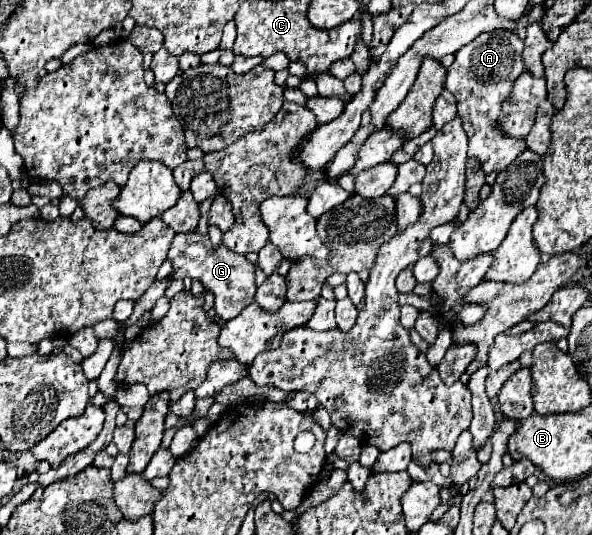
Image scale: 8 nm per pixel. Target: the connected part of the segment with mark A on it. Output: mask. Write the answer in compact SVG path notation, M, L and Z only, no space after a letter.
M492 31L488 35L480 35L456 51L456 59L446 75L446 89L456 97L458 117L462 119L464 131L470 139L468 157L480 159L484 173L504 171L504 167L508 167L526 149L526 141L504 135L496 127L500 107L510 95L512 83L524 71L522 47L524 43L520 37L510 31Z

